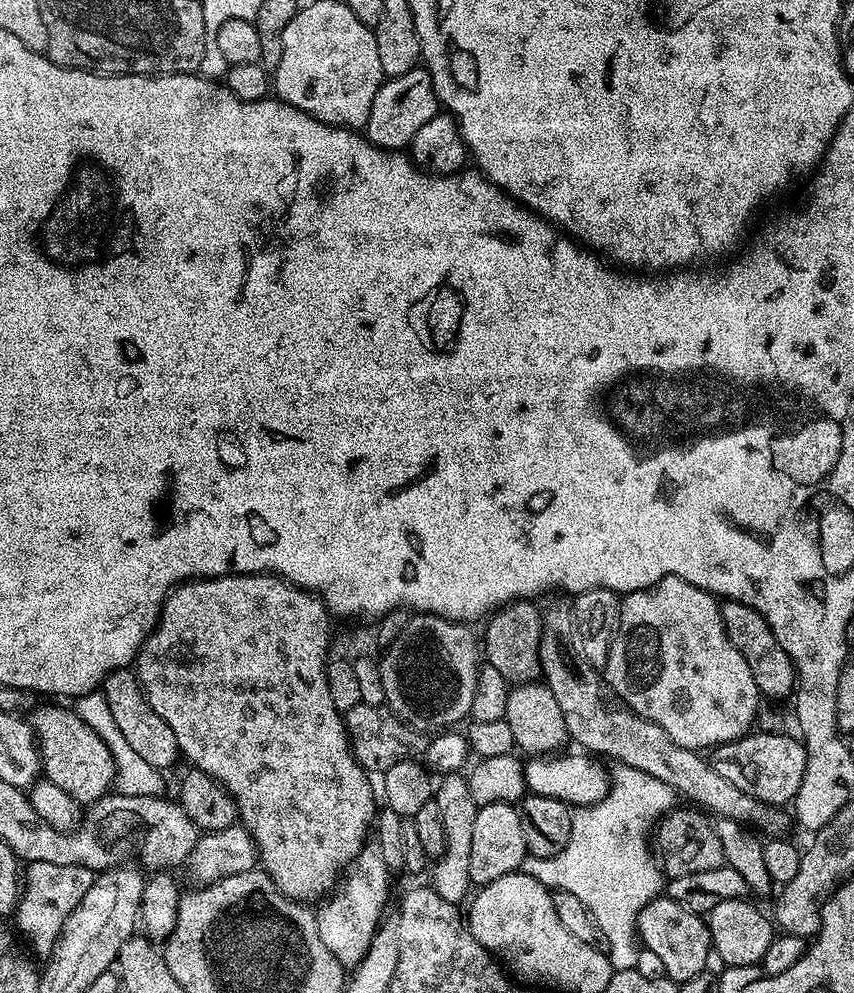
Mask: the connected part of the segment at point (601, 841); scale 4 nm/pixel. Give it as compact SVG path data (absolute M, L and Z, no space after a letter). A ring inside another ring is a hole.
M617 763L614 768L610 772L611 784L607 794L598 803L588 807L577 807L573 811L570 842L566 842L566 850L550 858L527 855L520 871L530 874L530 878L538 878L538 882L542 882L550 890L574 894L574 898L578 898L578 902L586 906L602 934L606 934L606 955L613 969L621 972L639 965L642 948L638 943L636 920L640 917L641 910L662 892L662 873L650 847L650 833L660 817L673 811L678 793L670 786L666 786L666 782L658 782L658 778L642 770L634 770L634 766Z

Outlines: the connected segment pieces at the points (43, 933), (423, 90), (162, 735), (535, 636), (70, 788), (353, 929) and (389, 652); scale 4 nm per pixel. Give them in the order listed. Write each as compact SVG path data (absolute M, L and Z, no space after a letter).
M34 862L28 864L22 872L22 895L14 913L14 921L26 939L32 940L36 952L41 958L52 954L52 948L64 929L64 923L70 914L86 898L90 890L94 873L88 868L78 866L54 866L54 862Z
M417 66L406 70L406 74L389 76L381 84L378 94L374 94L374 106L370 106L370 118L366 125L366 138L378 148L404 150L418 134L418 129L438 111L436 91L428 69Z
M131 667L114 668L105 676L102 691L106 698L106 706L110 706L110 714L114 714L114 722L118 730L126 737L126 742L150 766L161 770L169 770L181 759L182 753L178 746L178 738L174 738L174 730L166 726L166 718L158 718L154 706L150 704L140 680Z
M528 598L514 600L503 608L493 611L487 617L482 632L482 652L486 663L494 666L502 678L509 682L536 682L541 679L540 671L540 643L544 618L541 609L535 608L533 601Z
M41 703L31 713L30 723L39 744L40 763L43 775L54 786L66 790L82 806L90 806L113 791L116 778L116 763L102 738L71 707L63 708L63 703Z
M365 846L352 861L339 887L319 905L321 908L315 909L318 935L345 969L355 968L368 955L368 950L375 941L376 933L385 919L388 879L390 873L386 858L382 858L382 850L375 846Z
M416 614L408 621L408 625L396 638L392 644L387 645L383 649L384 657L379 657L378 663L380 673L382 674L382 688L386 690L386 704L399 720L404 720L406 723L415 728L417 732L425 734L435 733L437 730L448 730L459 722L463 716L467 717L472 711L472 703L474 702L474 686L478 684L478 670L482 663L482 652L478 647L478 636L471 632L469 625L464 622L455 620L447 620L444 616L433 616L431 614Z

